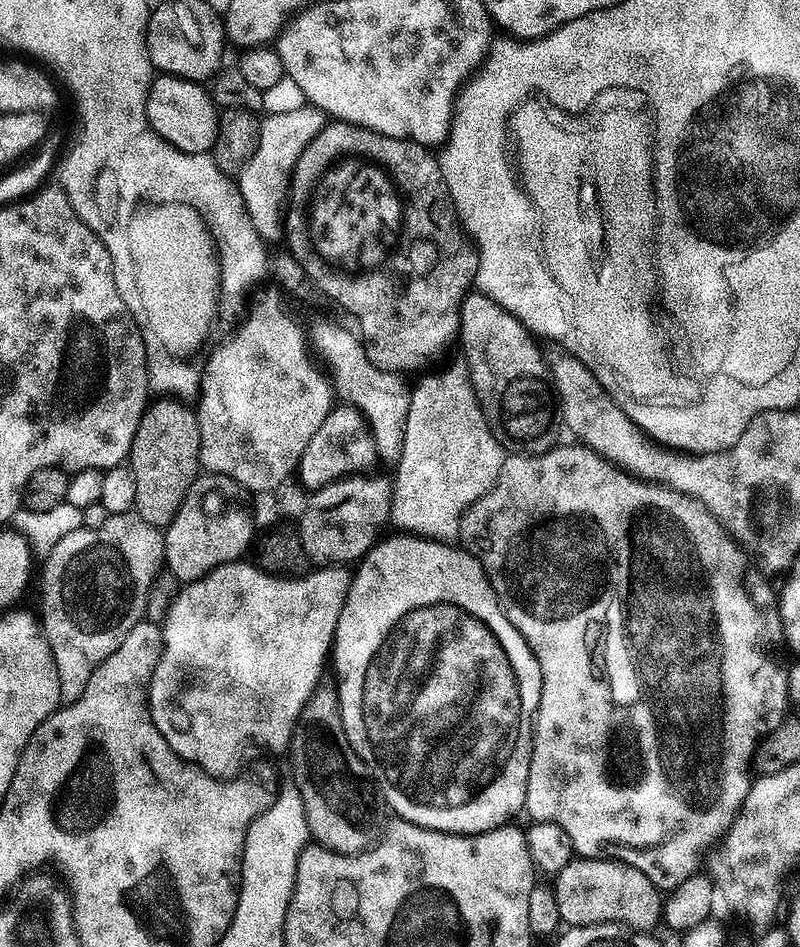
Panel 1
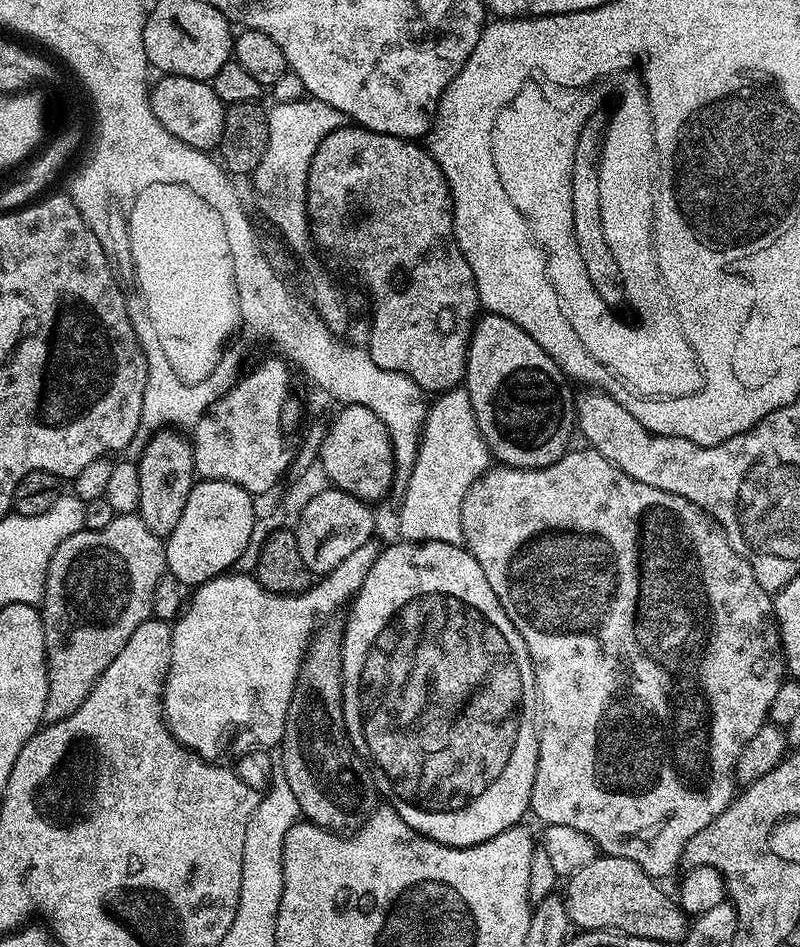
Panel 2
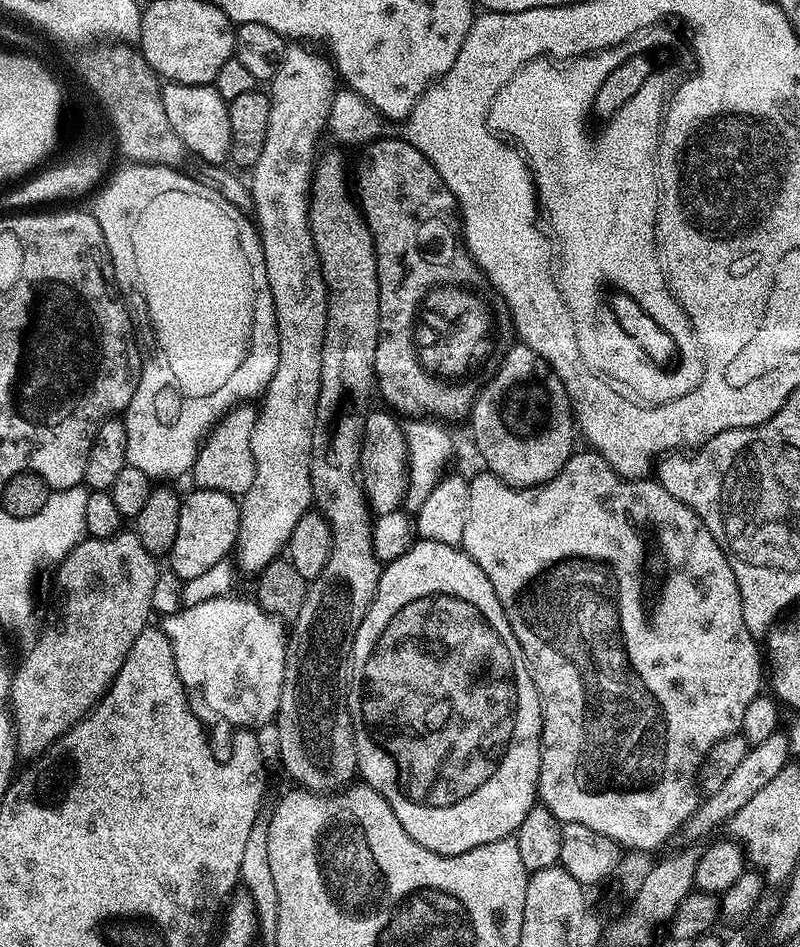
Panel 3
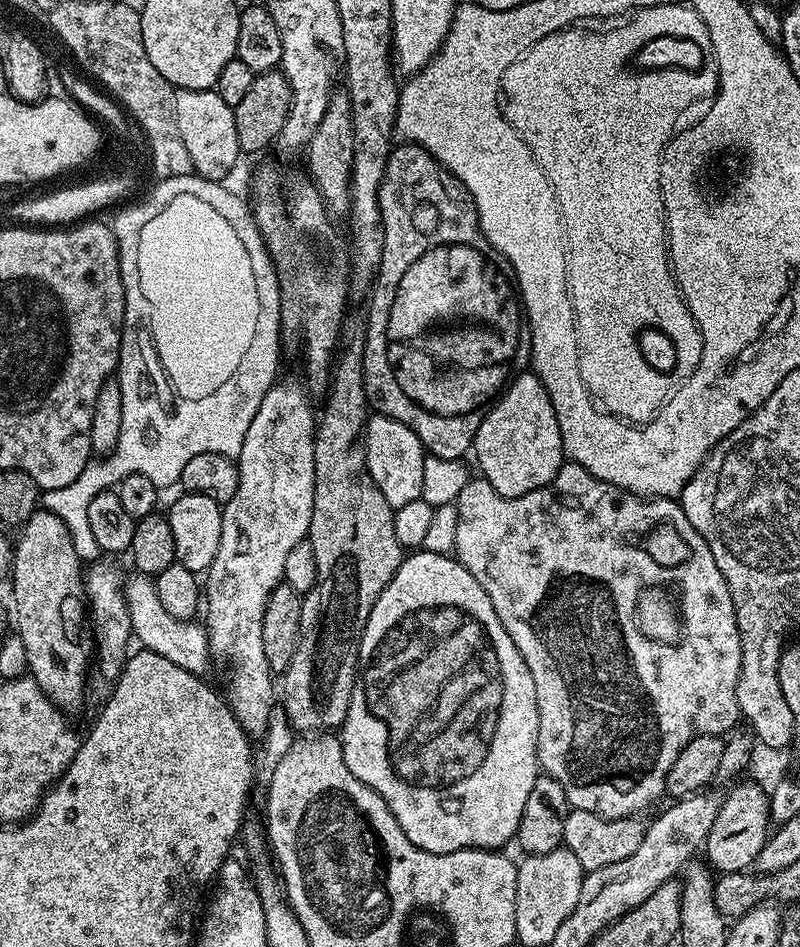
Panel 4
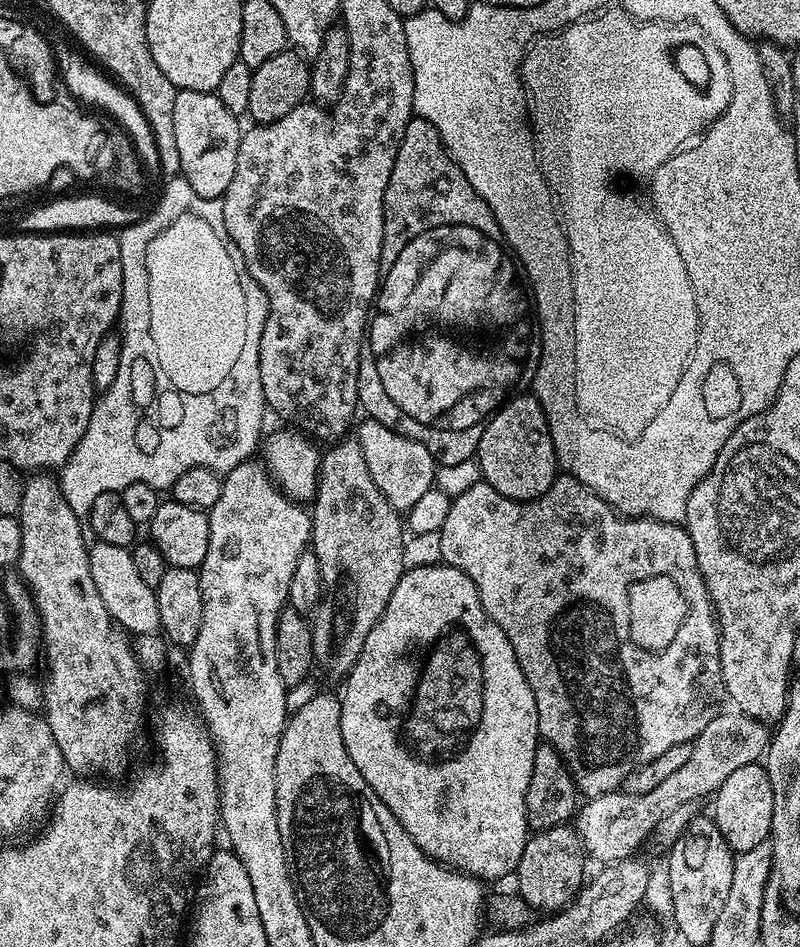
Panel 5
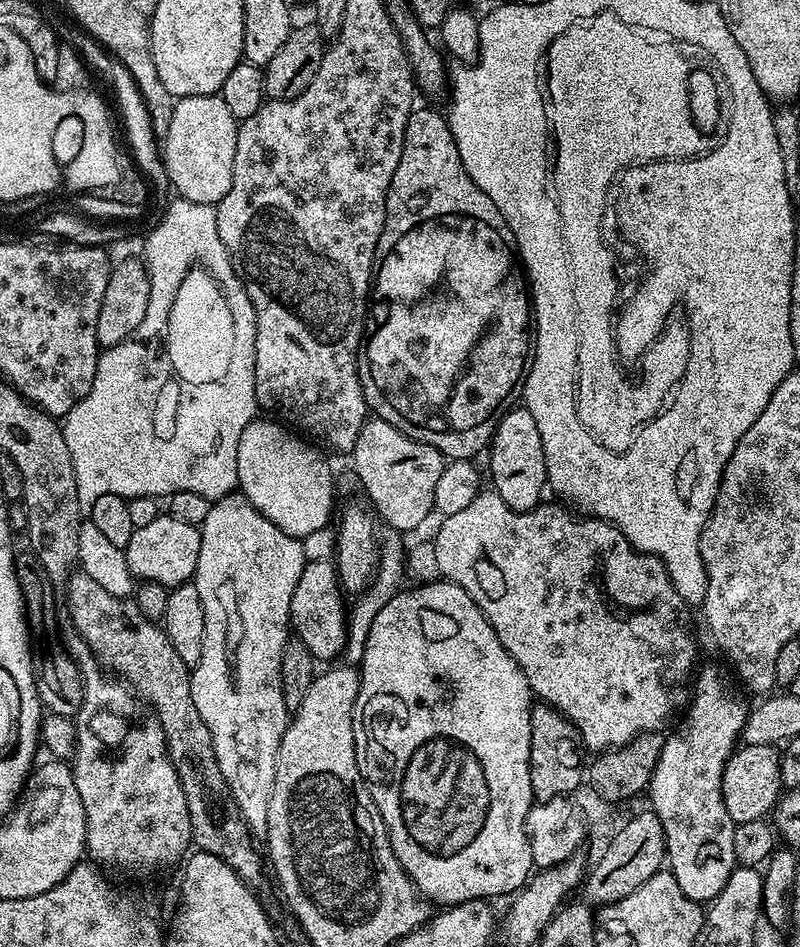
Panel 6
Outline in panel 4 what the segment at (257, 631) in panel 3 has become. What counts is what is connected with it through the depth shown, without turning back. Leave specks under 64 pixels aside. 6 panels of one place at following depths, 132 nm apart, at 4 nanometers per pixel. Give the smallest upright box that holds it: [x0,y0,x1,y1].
[124,574,210,674]

